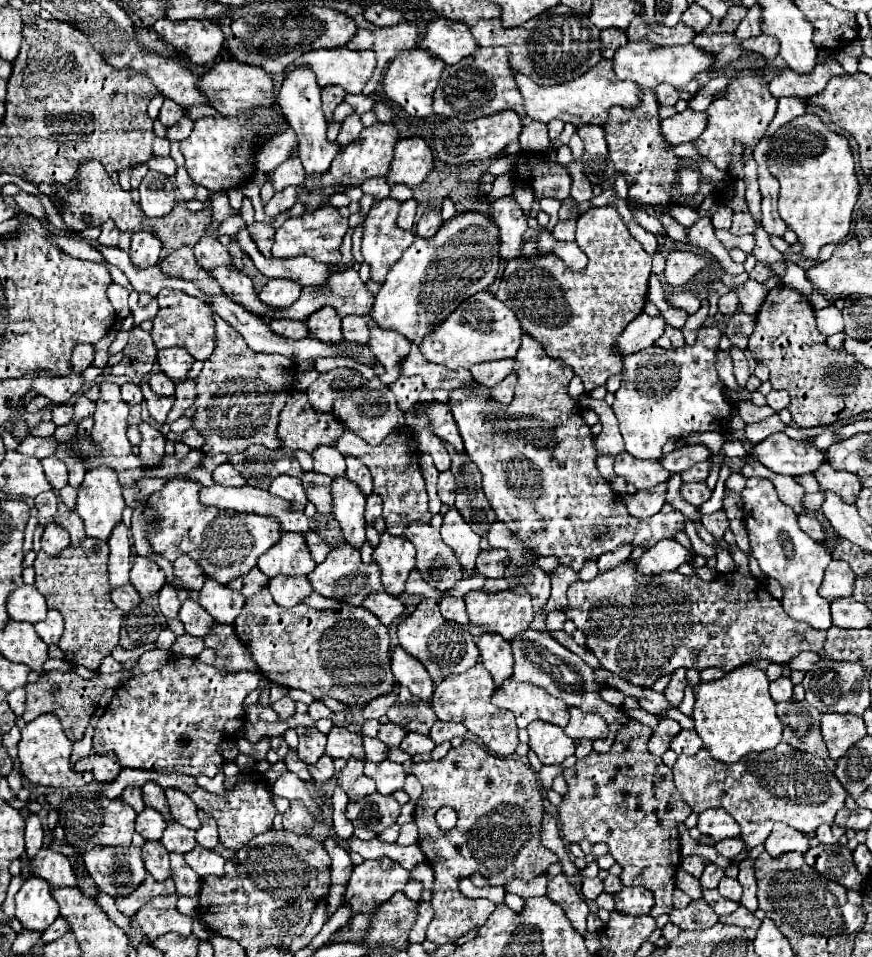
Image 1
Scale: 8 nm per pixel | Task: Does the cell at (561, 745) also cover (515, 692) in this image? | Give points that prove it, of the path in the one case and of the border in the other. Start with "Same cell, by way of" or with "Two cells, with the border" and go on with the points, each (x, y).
Two cells, with the border (526, 728), (529, 726), (529, 723), (535, 722), (536, 720), (544, 721), (545, 723), (552, 723), (553, 725), (564, 728)

